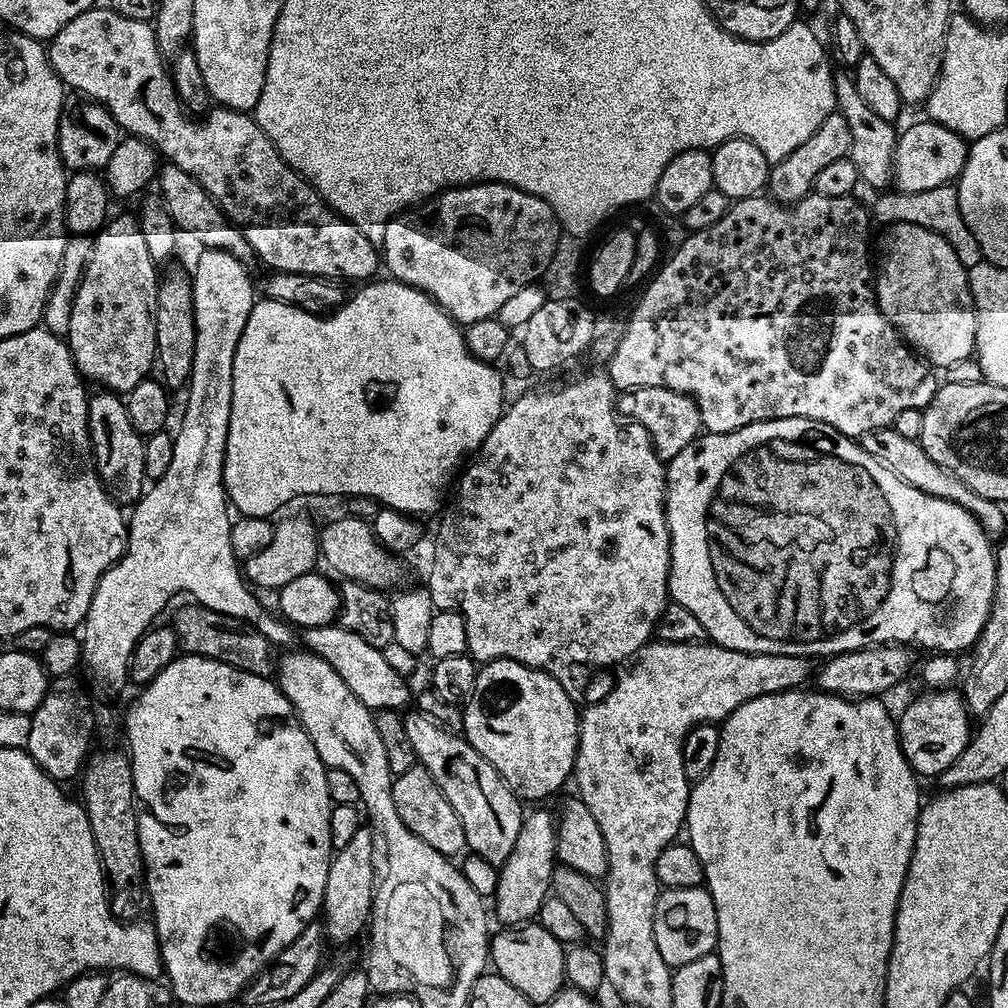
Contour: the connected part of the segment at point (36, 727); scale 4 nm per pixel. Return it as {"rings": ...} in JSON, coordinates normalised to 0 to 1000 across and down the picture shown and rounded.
{"rings":[[[74,670],[58,671],[49,678],[46,688],[42,696],[30,707],[32,715],[30,716],[30,732],[28,733],[26,744],[30,752],[40,761],[45,768],[57,776],[71,774],[80,769],[81,763],[89,749],[91,738],[91,725],[95,722],[95,710],[91,707],[91,694],[87,691],[88,684],[75,676]]]}

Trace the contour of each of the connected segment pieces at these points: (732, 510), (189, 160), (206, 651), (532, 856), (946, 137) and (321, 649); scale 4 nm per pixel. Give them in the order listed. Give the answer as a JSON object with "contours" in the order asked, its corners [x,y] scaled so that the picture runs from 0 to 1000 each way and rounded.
{"contours":[[[[776,415],[775,417],[753,417],[747,421],[736,423],[727,429],[703,429],[691,433],[681,446],[677,446],[667,456],[662,457],[661,467],[659,470],[659,509],[663,519],[663,534],[665,536],[665,565],[663,566],[663,589],[670,598],[681,601],[692,617],[696,617],[698,630],[705,638],[715,639],[718,643],[732,645],[733,647],[751,647],[752,649],[788,649],[789,651],[801,651],[811,653],[824,653],[852,643],[863,643],[867,639],[895,639],[898,641],[910,641],[914,639],[917,643],[925,643],[929,649],[952,649],[952,646],[963,644],[967,639],[970,629],[980,616],[980,610],[984,604],[984,594],[986,593],[986,581],[988,580],[988,549],[986,547],[985,537],[982,535],[976,523],[970,516],[967,516],[957,504],[950,502],[941,496],[936,496],[930,492],[921,492],[915,486],[895,478],[891,470],[887,470],[873,459],[871,454],[863,454],[859,446],[846,434],[836,433],[827,423],[816,421],[804,415]]],[[[92,6],[85,9],[81,14],[77,14],[77,18],[65,22],[65,26],[62,30],[58,30],[56,36],[51,37],[46,51],[48,60],[52,63],[52,67],[56,71],[56,74],[63,80],[64,84],[66,84],[70,90],[71,87],[75,90],[72,92],[78,93],[80,96],[89,99],[95,99],[102,107],[107,109],[108,113],[111,114],[115,120],[117,120],[120,128],[122,128],[126,134],[136,135],[138,139],[144,139],[145,142],[151,144],[151,146],[155,148],[156,152],[158,152],[166,162],[177,165],[181,169],[185,169],[185,173],[188,173],[193,177],[193,179],[205,188],[208,192],[208,196],[212,196],[212,200],[221,208],[222,213],[225,214],[235,226],[240,228],[244,240],[248,240],[251,255],[253,255],[255,259],[258,257],[259,260],[266,265],[266,268],[270,270],[291,270],[292,272],[304,272],[305,274],[321,274],[324,278],[335,278],[338,280],[346,280],[345,278],[365,280],[376,271],[373,269],[378,269],[379,254],[375,249],[374,243],[369,242],[367,236],[363,236],[363,232],[359,232],[359,228],[355,223],[349,222],[345,218],[342,218],[341,215],[336,214],[336,212],[318,196],[317,191],[314,190],[302,176],[297,175],[297,173],[278,156],[276,149],[268,141],[266,134],[254,124],[253,118],[251,118],[247,112],[234,111],[230,107],[214,105],[211,106],[201,118],[195,121],[188,112],[183,110],[182,105],[179,103],[179,98],[175,95],[175,86],[171,83],[168,64],[165,63],[165,58],[159,53],[155,45],[154,27],[152,27],[148,21],[125,18],[106,6],[100,6],[100,8],[98,8],[98,6]]],[[[187,597],[184,603],[175,607],[173,616],[175,632],[179,634],[179,643],[184,648],[192,651],[203,651],[221,659],[232,661],[241,667],[269,672],[276,658],[275,652],[270,652],[272,640],[259,627],[252,625],[242,615],[228,613],[224,609],[216,609],[216,605],[201,603],[196,598]]],[[[525,805],[518,815],[518,823],[514,823],[514,832],[510,835],[510,843],[506,843],[506,851],[495,858],[494,879],[490,896],[490,909],[500,919],[519,917],[532,911],[536,900],[546,888],[548,864],[554,859],[552,851],[552,813],[544,806]]],[[[913,119],[889,136],[889,152],[885,158],[885,178],[890,190],[925,188],[947,180],[958,165],[962,143],[946,133],[936,121]]],[[[333,617],[323,621],[300,623],[297,624],[297,628],[301,642],[323,657],[327,657],[327,661],[331,661],[331,665],[335,665],[335,673],[339,673],[343,677],[343,681],[347,681],[347,688],[351,688],[351,692],[355,692],[355,696],[359,696],[370,704],[378,702],[401,704],[406,701],[406,676],[397,671],[383,657],[378,644],[372,643],[361,633],[357,633],[355,629],[349,628]]]]}

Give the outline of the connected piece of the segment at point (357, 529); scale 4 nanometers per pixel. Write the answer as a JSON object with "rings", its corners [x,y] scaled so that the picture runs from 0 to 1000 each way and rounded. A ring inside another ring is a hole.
{"rings":[[[338,511],[338,516],[329,516],[315,528],[315,548],[321,556],[341,575],[350,575],[363,582],[385,585],[401,571],[401,563],[397,561],[398,553],[390,550],[373,535],[369,529],[369,521],[364,516],[356,516],[350,512]]]}

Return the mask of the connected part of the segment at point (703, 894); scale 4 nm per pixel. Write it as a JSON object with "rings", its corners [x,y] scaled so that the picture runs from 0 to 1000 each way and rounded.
{"rings":[[[701,880],[691,881],[662,881],[655,886],[649,903],[649,935],[653,935],[653,942],[663,959],[670,962],[681,954],[688,954],[688,950],[703,947],[709,941],[712,931],[712,907],[708,903],[706,888]]]}

